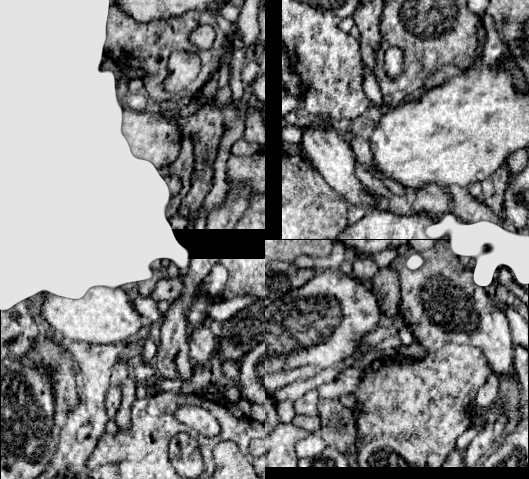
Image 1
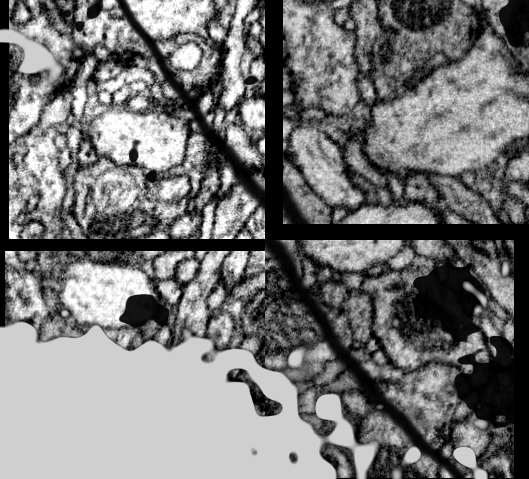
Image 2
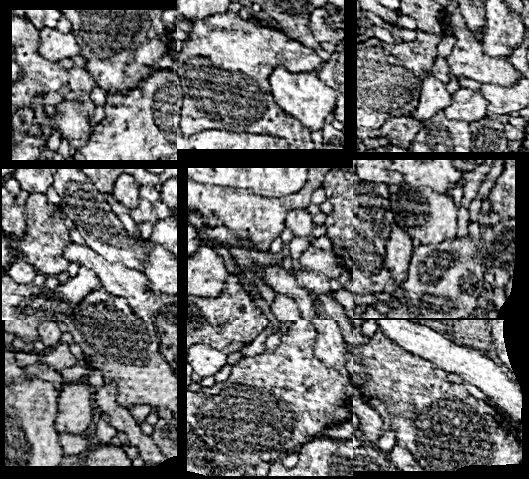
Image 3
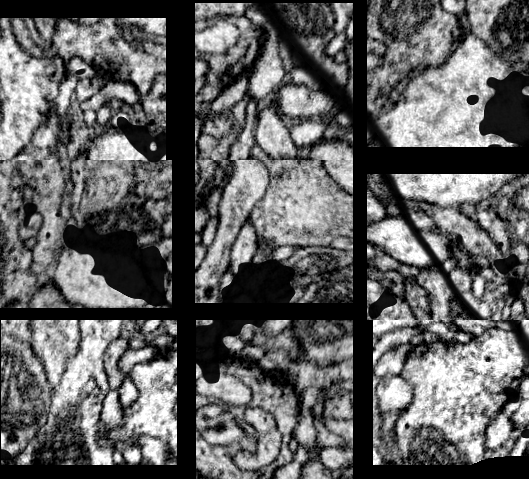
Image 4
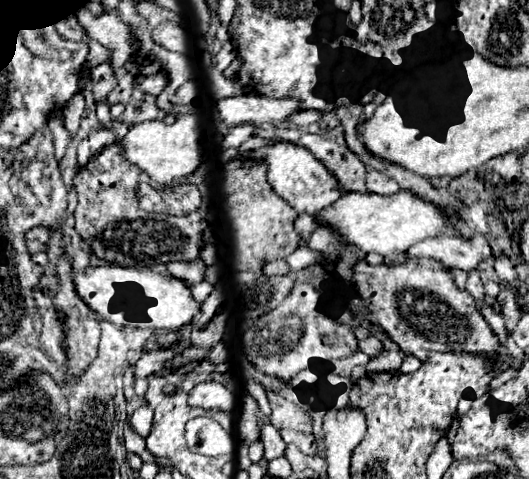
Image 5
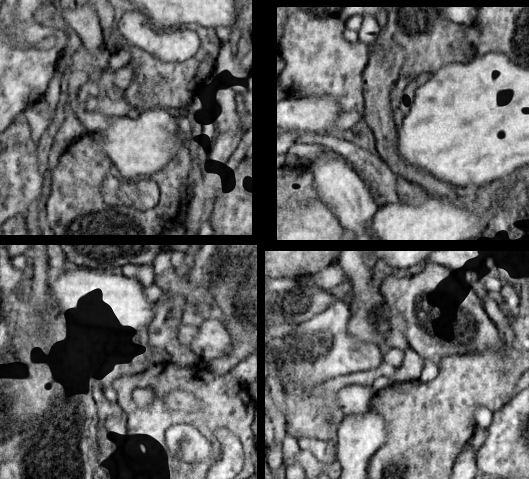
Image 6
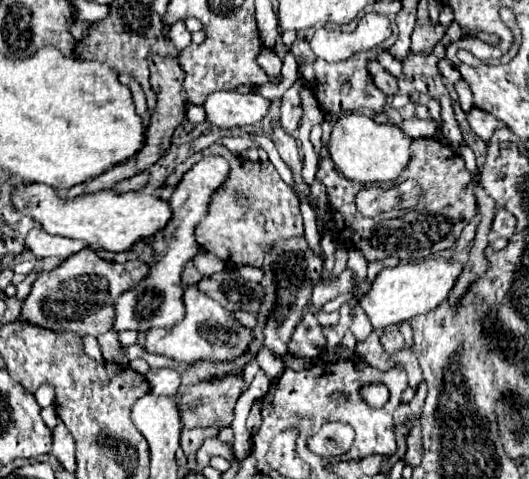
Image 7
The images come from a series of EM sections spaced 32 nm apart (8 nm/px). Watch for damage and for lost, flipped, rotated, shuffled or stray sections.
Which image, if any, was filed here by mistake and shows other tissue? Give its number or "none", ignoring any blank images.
3

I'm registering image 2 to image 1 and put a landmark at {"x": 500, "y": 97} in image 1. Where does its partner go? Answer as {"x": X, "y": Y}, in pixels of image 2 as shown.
{"x": 495, "y": 88}

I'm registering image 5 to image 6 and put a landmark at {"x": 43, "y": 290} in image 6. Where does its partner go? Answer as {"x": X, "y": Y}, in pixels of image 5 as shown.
{"x": 70, "y": 286}

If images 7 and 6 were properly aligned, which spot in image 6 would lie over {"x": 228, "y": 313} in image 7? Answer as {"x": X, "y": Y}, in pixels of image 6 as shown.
{"x": 303, "y": 325}

